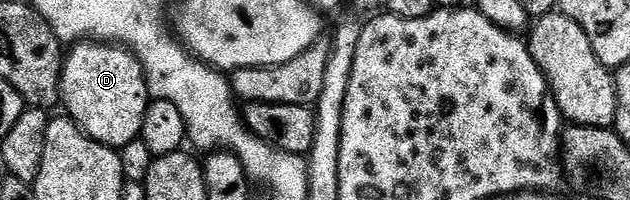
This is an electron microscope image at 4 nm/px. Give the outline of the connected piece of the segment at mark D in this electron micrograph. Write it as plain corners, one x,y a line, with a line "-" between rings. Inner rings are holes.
82,42
67,51
60,78
60,97
67,117
95,142
123,148
140,138
150,95
142,64
130,51
115,44

